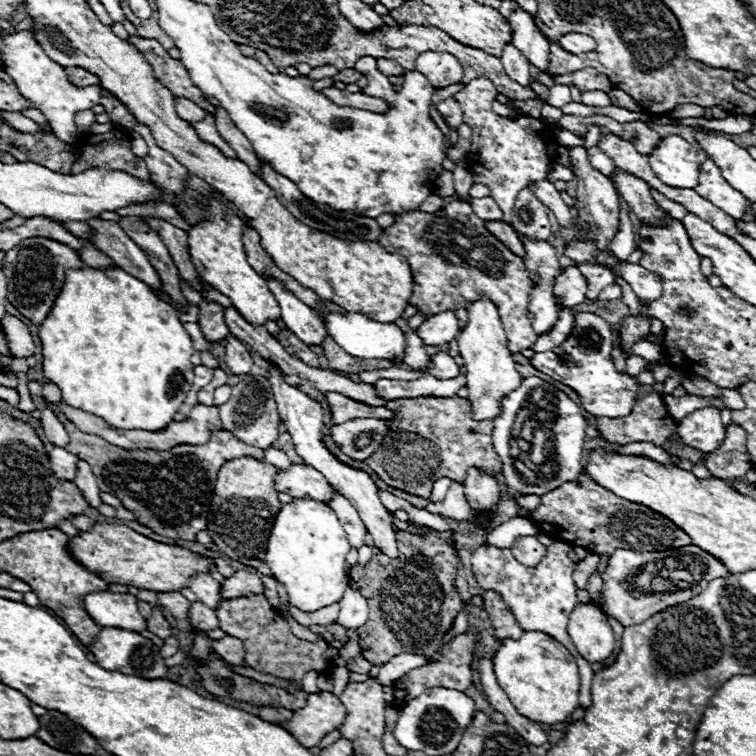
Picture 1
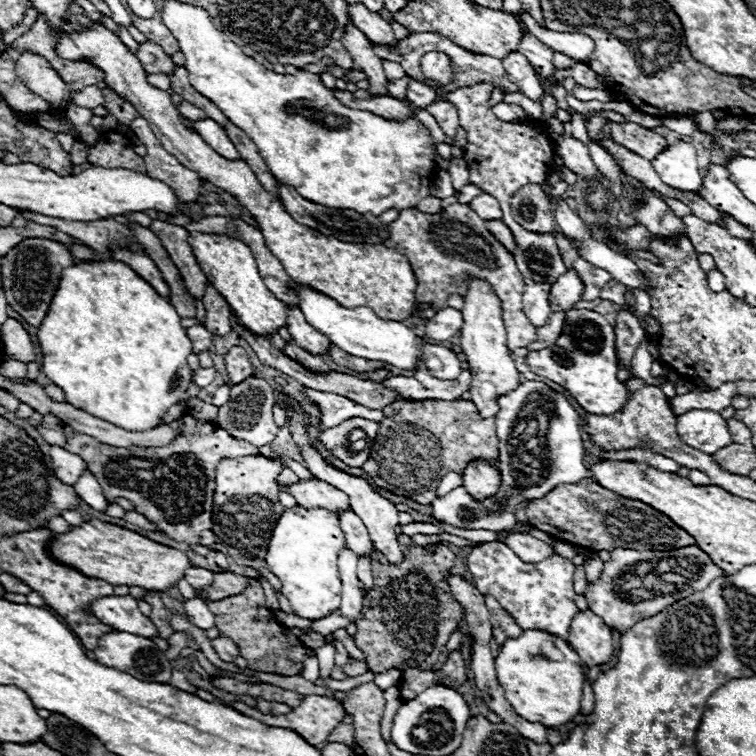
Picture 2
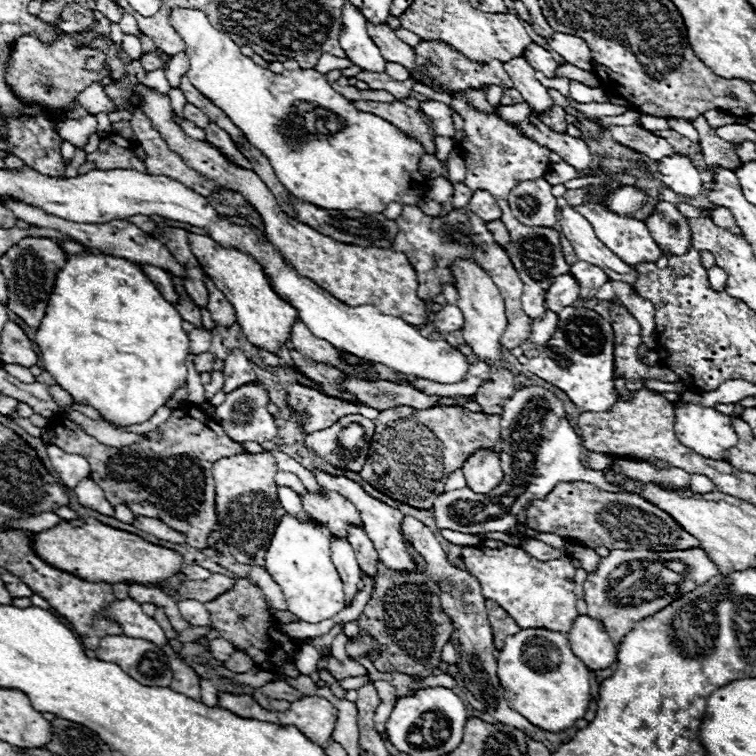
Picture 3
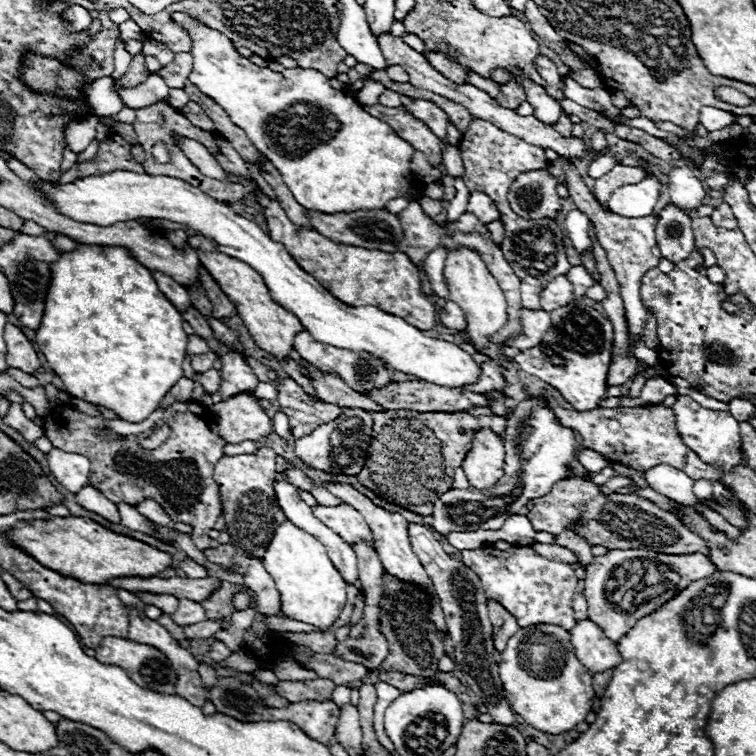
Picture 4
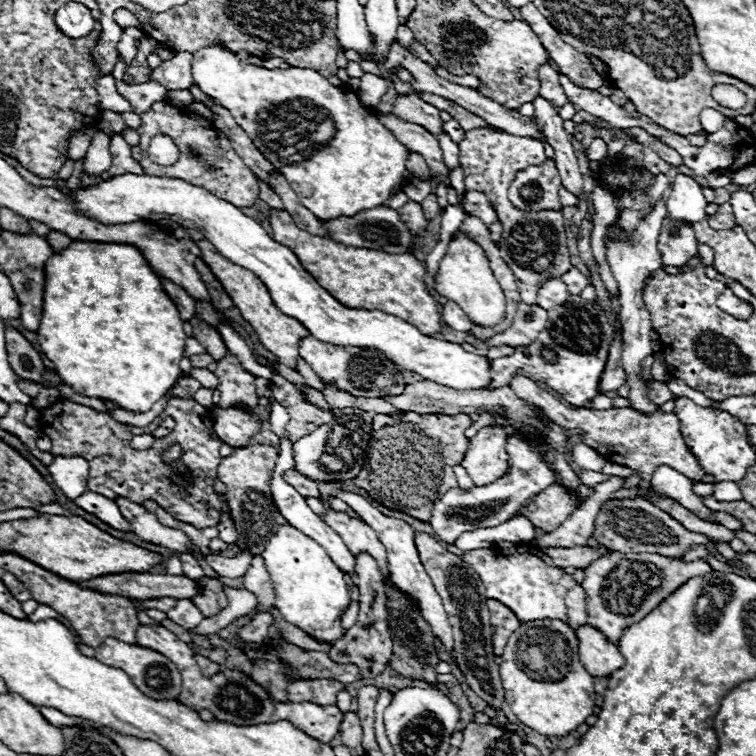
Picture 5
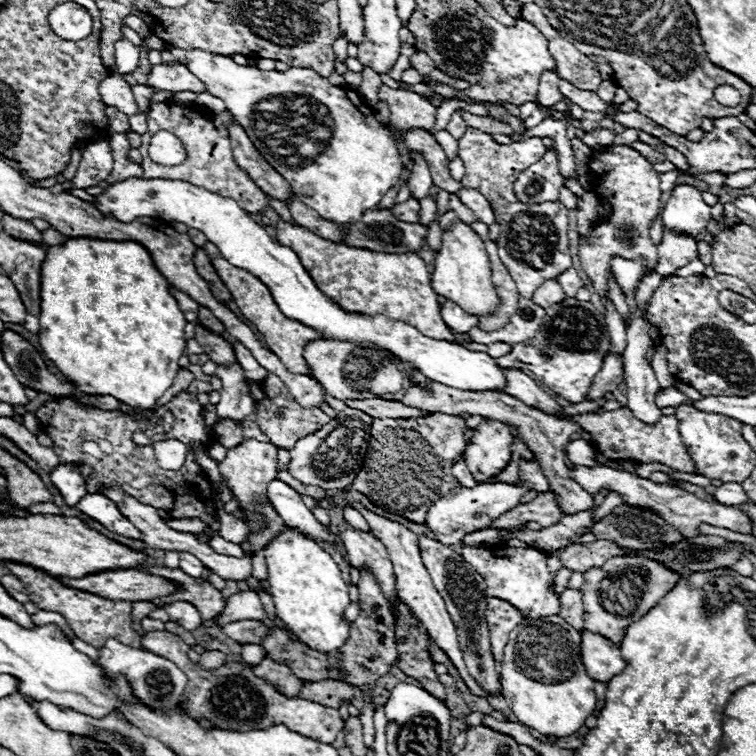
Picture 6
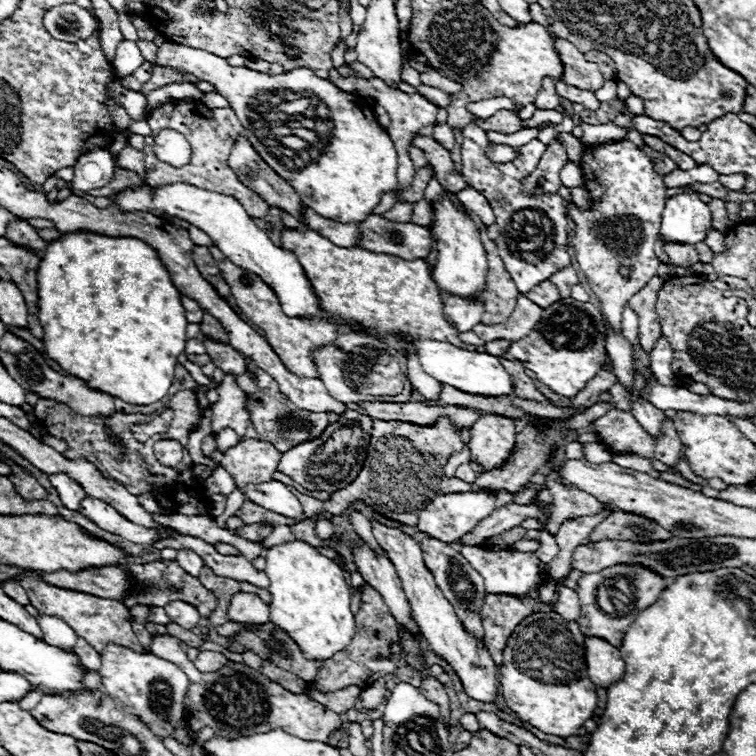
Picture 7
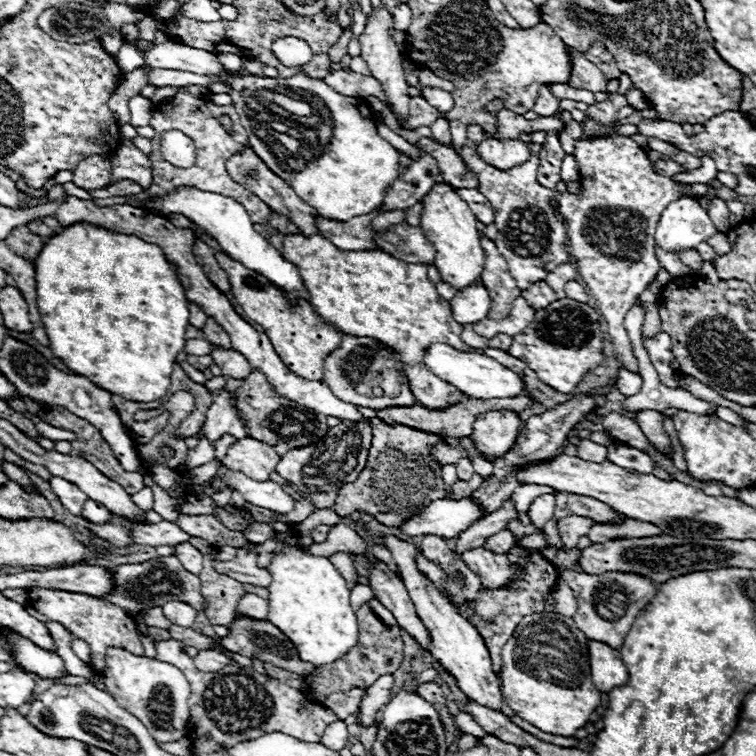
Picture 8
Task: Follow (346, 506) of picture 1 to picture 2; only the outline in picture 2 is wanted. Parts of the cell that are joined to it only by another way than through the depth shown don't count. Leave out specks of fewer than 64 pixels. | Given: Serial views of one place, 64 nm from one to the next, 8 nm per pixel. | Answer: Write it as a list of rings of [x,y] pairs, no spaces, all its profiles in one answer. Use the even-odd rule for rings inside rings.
[[[348,510],[346,514],[340,516],[340,522],[342,522],[342,532],[344,532],[344,538],[346,538],[346,544],[350,546],[350,550],[354,550],[358,556],[364,556],[364,554],[372,556],[374,548],[372,548],[368,530],[362,524],[362,520],[352,510]]]

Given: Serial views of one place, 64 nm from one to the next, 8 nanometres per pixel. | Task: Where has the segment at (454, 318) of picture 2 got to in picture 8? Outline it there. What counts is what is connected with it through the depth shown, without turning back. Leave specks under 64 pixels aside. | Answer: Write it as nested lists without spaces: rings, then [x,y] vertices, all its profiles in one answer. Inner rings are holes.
[[[482,282],[472,284],[464,290],[460,290],[452,300],[450,306],[454,310],[454,318],[460,324],[474,324],[488,316],[490,312],[490,296],[488,290],[482,286]]]

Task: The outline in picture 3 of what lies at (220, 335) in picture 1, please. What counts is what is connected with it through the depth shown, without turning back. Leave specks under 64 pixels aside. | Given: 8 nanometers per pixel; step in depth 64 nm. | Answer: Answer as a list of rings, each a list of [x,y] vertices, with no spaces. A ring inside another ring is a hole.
[[[204,276],[204,284],[208,290],[208,310],[212,314],[212,320],[216,322],[216,326],[232,326],[236,322],[236,312],[234,306],[228,302],[228,298],[214,286],[214,282]]]

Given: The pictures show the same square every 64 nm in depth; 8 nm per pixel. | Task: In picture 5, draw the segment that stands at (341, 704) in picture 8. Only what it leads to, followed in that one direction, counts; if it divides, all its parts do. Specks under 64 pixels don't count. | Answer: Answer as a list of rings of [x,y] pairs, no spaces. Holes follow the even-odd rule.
[[[296,680],[290,684],[292,702],[318,702],[318,704],[336,704],[336,696],[346,686],[338,680]]]

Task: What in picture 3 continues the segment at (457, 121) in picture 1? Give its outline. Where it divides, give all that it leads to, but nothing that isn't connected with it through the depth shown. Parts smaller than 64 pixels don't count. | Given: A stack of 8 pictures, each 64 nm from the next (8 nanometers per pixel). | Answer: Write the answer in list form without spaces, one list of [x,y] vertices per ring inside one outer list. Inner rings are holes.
[[[426,100],[426,102],[420,102],[420,110],[432,122],[434,132],[438,136],[452,136],[454,134],[454,124],[452,124],[450,108],[446,104],[434,102],[434,100]]]

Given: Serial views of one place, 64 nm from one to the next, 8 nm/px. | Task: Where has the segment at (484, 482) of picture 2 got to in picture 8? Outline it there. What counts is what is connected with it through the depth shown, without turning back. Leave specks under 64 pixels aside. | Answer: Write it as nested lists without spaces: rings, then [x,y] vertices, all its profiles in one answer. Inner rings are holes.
[[[488,410],[476,418],[472,442],[488,460],[502,458],[514,446],[520,424],[520,414],[514,410]]]

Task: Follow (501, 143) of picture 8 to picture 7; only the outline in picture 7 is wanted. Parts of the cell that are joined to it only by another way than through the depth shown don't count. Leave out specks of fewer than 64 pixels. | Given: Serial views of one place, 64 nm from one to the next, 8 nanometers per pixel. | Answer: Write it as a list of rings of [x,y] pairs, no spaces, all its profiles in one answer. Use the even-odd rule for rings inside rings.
[[[490,142],[486,146],[486,158],[490,158],[492,162],[498,162],[498,164],[506,164],[510,160],[514,160],[518,156],[518,148],[516,146],[508,146],[508,144],[494,144]]]

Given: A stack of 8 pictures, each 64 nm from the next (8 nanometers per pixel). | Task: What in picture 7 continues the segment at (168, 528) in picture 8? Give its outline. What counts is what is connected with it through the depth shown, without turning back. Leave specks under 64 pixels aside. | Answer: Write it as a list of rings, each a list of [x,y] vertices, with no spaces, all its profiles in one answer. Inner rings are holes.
[[[86,496],[82,500],[78,512],[82,516],[86,516],[88,520],[92,520],[102,530],[114,532],[114,534],[118,534],[118,536],[122,536],[130,542],[136,542],[136,544],[152,546],[160,538],[158,528],[144,528],[144,526],[138,526],[138,524],[132,524],[130,520],[122,518],[112,506],[106,506],[106,502],[102,502],[98,498]]]

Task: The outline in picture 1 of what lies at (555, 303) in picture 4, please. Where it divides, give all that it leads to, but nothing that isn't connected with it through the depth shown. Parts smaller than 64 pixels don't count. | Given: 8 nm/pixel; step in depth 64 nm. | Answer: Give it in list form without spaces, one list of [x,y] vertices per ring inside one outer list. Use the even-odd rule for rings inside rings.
[[[576,266],[564,268],[564,272],[558,274],[554,284],[554,302],[558,306],[572,308],[584,300],[586,300],[586,278],[582,278]]]

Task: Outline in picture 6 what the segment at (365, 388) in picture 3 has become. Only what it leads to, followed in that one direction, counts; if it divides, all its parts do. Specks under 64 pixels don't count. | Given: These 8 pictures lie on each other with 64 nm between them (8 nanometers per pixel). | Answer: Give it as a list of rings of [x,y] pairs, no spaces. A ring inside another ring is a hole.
[[[434,382],[434,392],[424,392],[420,386],[410,386],[410,390],[406,390],[406,398],[402,400],[406,406],[414,406],[420,410],[430,410],[430,412],[444,412],[444,414],[478,414],[484,418],[494,418],[500,422],[510,422],[512,426],[516,426],[518,436],[530,446],[530,450],[534,450],[544,476],[550,484],[550,490],[556,498],[556,502],[560,504],[560,510],[568,516],[568,514],[576,514],[576,512],[584,512],[590,510],[594,506],[594,498],[590,494],[586,494],[586,490],[582,490],[582,486],[578,486],[578,482],[574,482],[568,474],[568,464],[566,464],[566,444],[570,442],[572,434],[576,434],[580,430],[580,426],[572,420],[560,420],[556,416],[544,414],[536,408],[526,406],[524,402],[520,402],[518,398],[506,394],[506,392],[464,392],[464,390],[454,390],[450,386],[442,386],[438,382]]]

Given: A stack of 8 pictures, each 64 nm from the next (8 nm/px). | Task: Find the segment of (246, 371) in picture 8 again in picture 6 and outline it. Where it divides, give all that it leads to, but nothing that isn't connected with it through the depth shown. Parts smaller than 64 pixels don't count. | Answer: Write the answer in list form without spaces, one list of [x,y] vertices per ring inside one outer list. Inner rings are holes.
[[[196,324],[196,336],[198,344],[202,344],[204,352],[210,356],[212,362],[216,362],[218,366],[232,366],[232,364],[238,364],[236,360],[236,354],[234,354],[234,348],[228,340],[216,336],[216,334],[210,334],[206,328],[202,328],[200,324]]]

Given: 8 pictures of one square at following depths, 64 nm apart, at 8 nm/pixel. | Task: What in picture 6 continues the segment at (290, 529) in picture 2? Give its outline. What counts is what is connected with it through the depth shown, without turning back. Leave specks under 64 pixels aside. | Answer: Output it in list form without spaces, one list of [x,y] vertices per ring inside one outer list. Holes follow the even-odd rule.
[[[288,530],[280,534],[266,550],[264,558],[268,564],[268,592],[274,598],[276,616],[300,638],[308,648],[330,654],[338,650],[350,632],[350,624],[344,616],[350,598],[348,584],[342,578],[336,562],[312,540]]]

